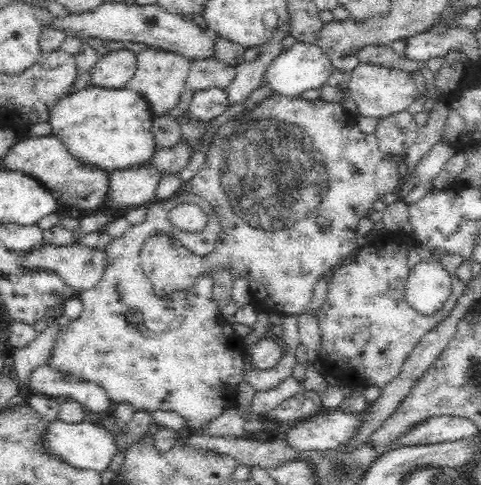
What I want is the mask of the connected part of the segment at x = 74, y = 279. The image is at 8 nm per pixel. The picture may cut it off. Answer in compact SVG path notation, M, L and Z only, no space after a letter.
M78 242L63 247L44 244L44 246L23 255L22 260L18 260L18 267L22 267L22 270L56 272L62 277L66 285L76 290L77 294L92 288L100 280L103 265L104 249L97 246L90 248Z

